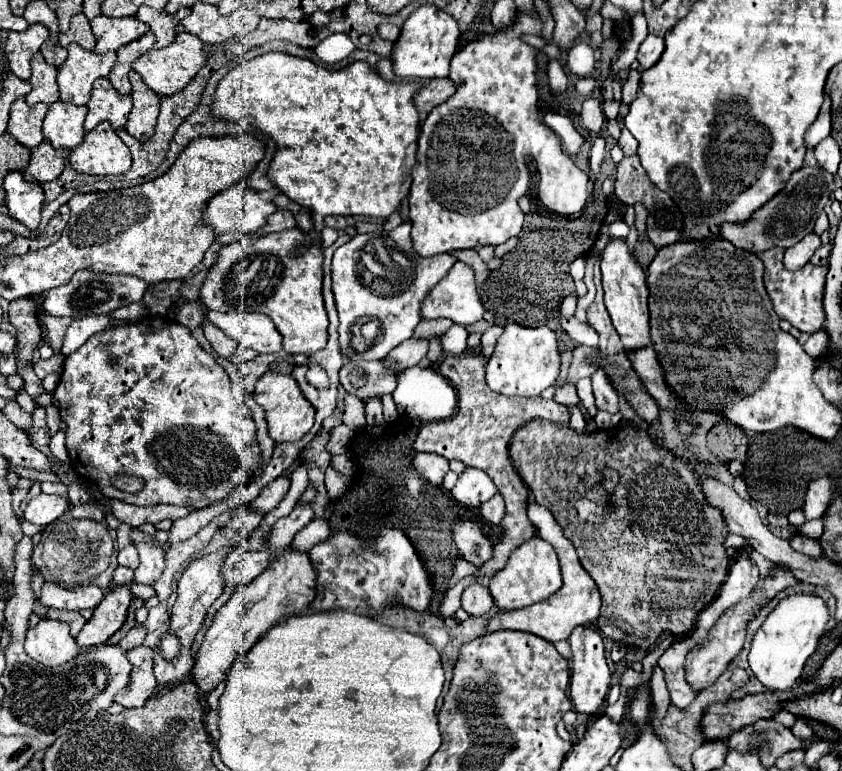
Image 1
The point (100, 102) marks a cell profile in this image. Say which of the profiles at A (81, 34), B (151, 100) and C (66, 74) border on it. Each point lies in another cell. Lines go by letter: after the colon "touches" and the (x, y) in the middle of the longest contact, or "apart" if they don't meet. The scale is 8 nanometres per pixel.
A: apart
B: touches (130, 110)
C: touches (92, 87)

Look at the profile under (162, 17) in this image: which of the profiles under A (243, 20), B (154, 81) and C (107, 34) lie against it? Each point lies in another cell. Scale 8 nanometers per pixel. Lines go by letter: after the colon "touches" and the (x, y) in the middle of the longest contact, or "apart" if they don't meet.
A: touches (181, 19)
B: touches (167, 45)
C: touches (143, 22)

